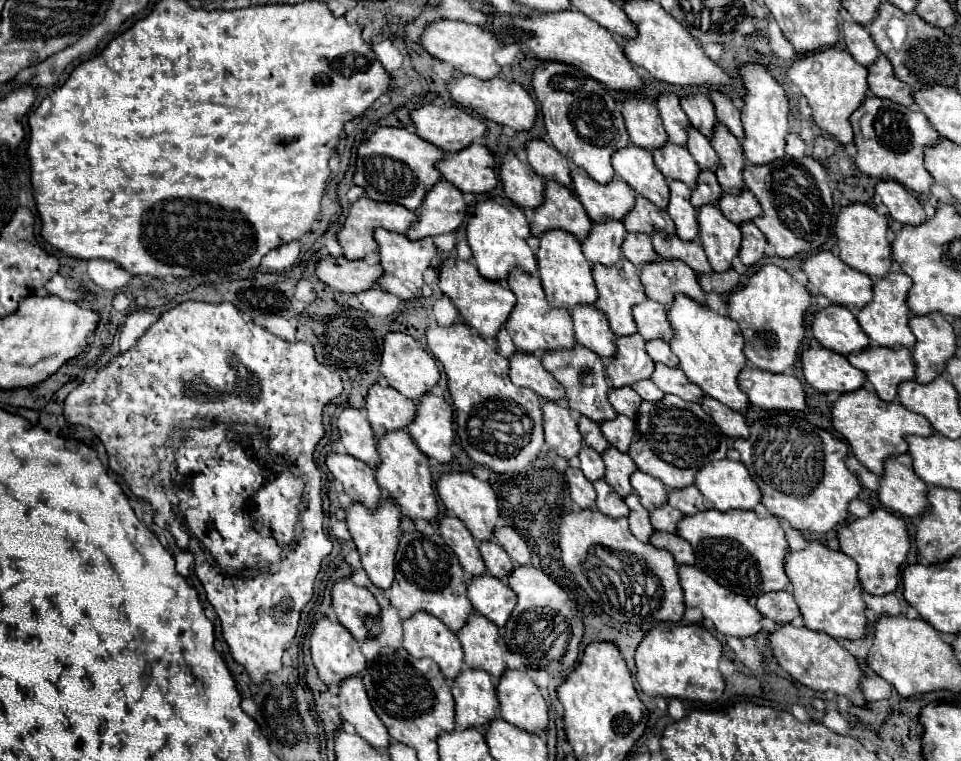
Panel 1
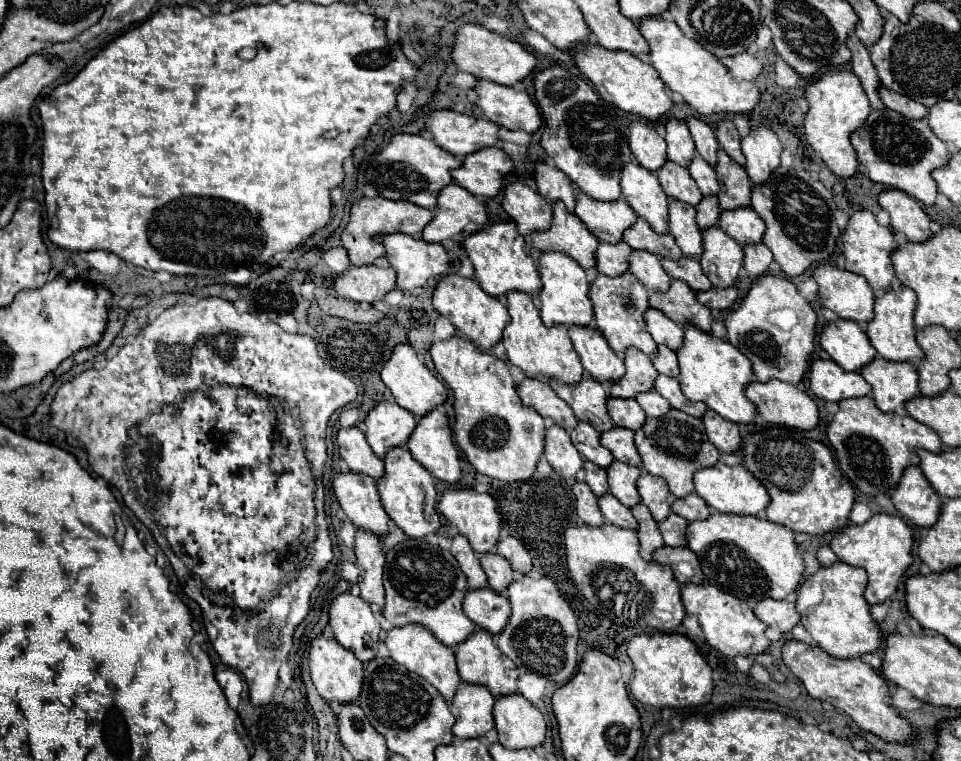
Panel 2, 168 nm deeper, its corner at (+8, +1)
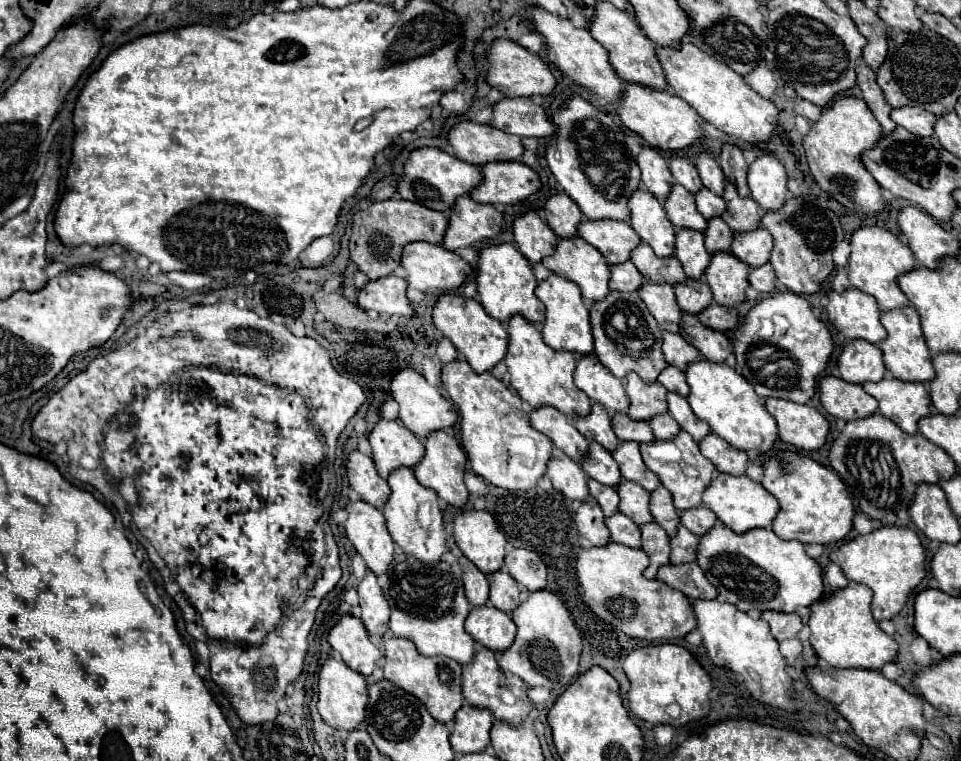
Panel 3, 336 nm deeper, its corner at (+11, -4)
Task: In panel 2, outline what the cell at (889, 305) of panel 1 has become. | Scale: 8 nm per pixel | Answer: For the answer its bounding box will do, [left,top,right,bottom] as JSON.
[865,286,923,362]

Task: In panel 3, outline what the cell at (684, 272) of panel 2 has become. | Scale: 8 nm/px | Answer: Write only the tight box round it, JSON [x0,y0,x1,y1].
[676,279,712,315]

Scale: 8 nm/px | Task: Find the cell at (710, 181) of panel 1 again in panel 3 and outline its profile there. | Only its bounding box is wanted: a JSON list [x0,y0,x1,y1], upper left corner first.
[704,219,732,255]

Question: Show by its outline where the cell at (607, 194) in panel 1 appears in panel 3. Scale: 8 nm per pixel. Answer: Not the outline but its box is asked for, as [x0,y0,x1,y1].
[578,221,642,265]

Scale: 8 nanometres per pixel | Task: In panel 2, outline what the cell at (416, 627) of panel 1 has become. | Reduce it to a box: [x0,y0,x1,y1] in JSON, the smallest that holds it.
[385,624,461,702]

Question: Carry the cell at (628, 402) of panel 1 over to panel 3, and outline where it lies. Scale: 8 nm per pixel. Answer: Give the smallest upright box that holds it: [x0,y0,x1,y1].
[612,413,656,443]

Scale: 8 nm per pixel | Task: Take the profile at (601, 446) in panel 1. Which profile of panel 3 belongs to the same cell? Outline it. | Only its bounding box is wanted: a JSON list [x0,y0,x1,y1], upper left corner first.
[582,441,622,487]

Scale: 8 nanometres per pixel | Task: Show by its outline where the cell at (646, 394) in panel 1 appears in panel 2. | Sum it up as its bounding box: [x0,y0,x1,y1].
[635,390,671,416]

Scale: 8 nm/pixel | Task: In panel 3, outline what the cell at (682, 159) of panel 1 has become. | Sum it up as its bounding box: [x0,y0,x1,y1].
[664,185,706,233]

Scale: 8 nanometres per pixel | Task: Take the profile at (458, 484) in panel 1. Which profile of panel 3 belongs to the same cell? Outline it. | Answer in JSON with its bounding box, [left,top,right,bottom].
[454,511,506,575]

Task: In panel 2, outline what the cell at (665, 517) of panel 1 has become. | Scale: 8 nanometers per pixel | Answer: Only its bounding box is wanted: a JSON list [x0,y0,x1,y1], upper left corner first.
[657,514,687,546]

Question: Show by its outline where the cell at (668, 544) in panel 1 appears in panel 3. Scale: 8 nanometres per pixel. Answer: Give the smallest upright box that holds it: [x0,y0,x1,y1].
[658,563,718,599]

